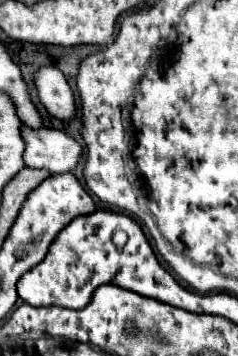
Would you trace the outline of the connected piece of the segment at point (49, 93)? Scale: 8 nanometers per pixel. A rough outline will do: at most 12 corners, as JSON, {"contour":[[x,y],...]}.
{"contour":[[54,66],[34,72],[34,86],[44,108],[70,120],[74,94]]}

